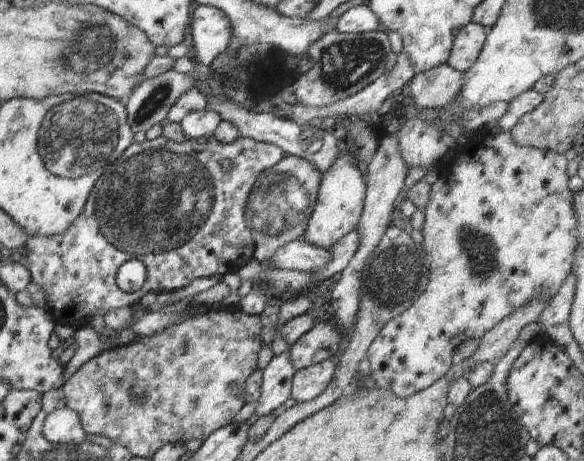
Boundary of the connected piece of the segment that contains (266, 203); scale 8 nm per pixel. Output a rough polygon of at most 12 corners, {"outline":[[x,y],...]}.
{"outline":[[293,155],[259,174],[245,222],[261,263],[301,238],[322,174]]}

